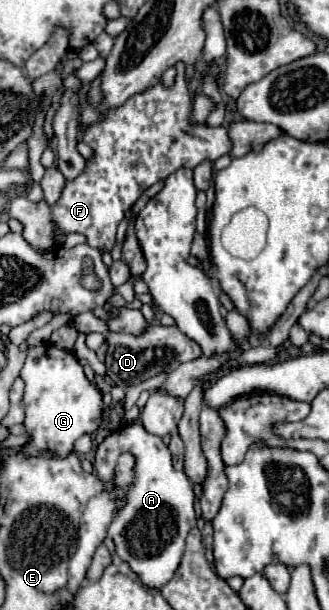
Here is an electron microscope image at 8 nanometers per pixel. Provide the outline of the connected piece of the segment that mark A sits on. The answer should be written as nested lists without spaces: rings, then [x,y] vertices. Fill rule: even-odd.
[[[127,424],[117,428],[97,446],[93,466],[105,486],[113,486],[115,462],[123,452],[131,452],[137,458],[135,482],[127,492],[125,506],[117,512],[109,526],[109,536],[119,558],[139,574],[141,582],[145,586],[161,588],[173,578],[185,550],[185,538],[197,522],[193,508],[193,484],[185,474],[173,468],[169,448],[161,438],[149,434],[141,424]]]

